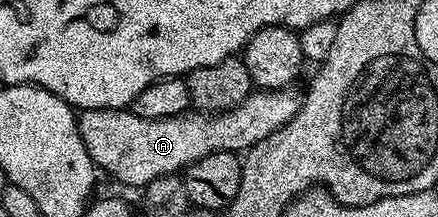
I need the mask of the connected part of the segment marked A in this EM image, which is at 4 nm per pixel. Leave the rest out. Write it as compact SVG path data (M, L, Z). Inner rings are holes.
M289 85L277 90L254 89L250 91L244 101L232 107L230 111L206 113L190 109L184 115L163 117L162 119L139 117L132 109L81 111L77 128L83 137L83 145L87 149L87 153L104 174L106 171L107 174L114 175L119 182L126 183L129 187L144 189L151 181L155 181L159 177L184 172L186 167L190 167L203 157L214 155L220 151L244 153L259 141L263 141L263 137L271 137L271 133L275 133L283 125L287 125L287 121L291 121L291 117L295 117L295 113L299 113L303 95L300 90L298 92L292 90L295 89Z

